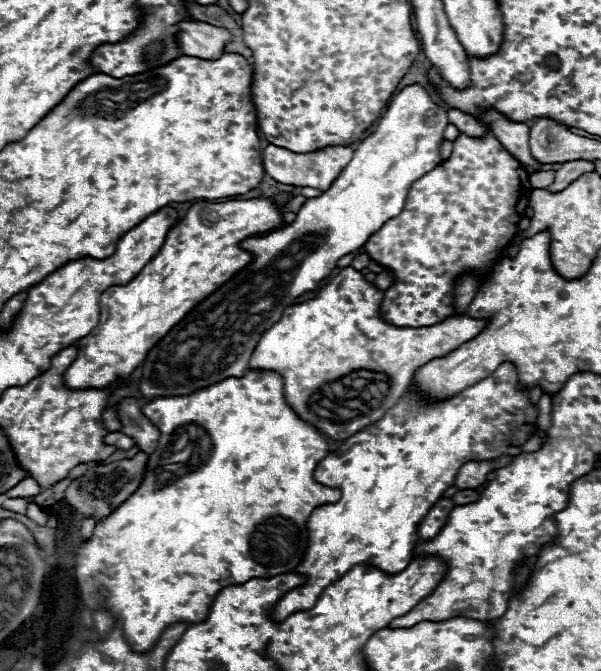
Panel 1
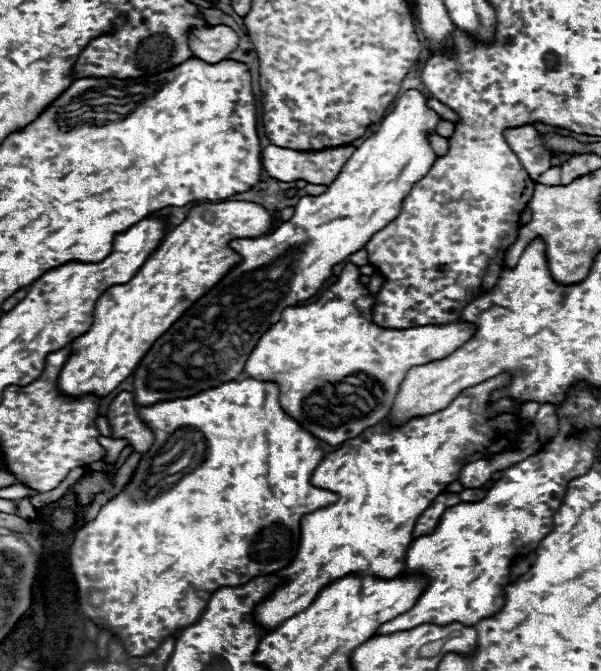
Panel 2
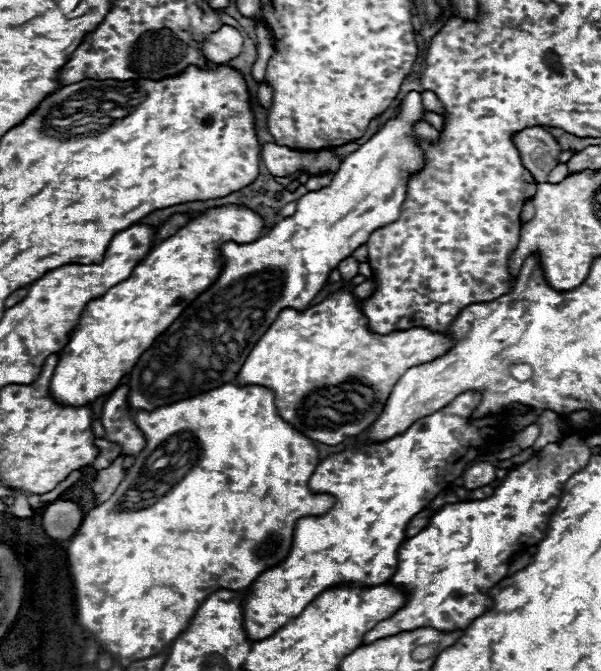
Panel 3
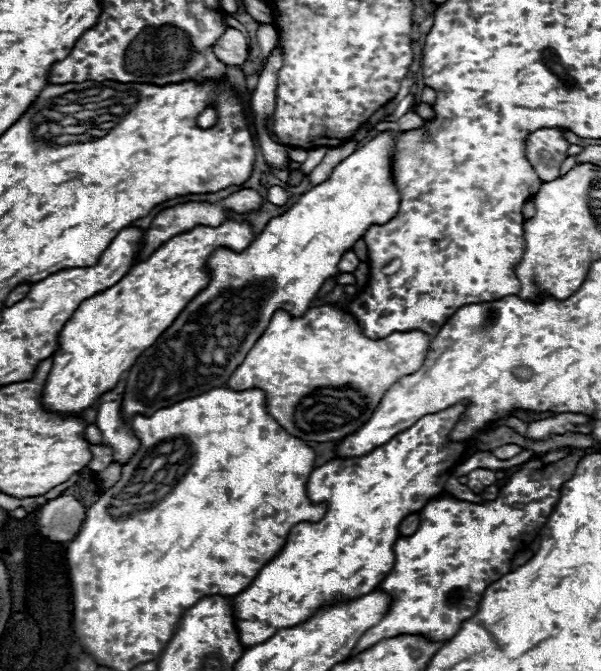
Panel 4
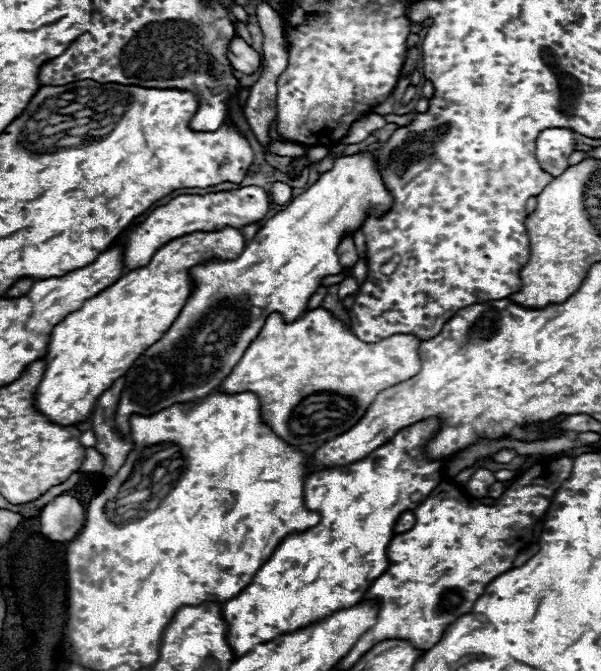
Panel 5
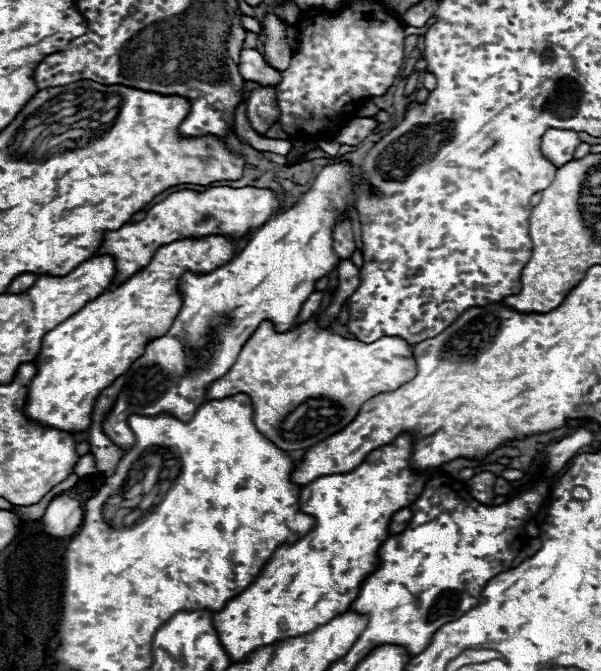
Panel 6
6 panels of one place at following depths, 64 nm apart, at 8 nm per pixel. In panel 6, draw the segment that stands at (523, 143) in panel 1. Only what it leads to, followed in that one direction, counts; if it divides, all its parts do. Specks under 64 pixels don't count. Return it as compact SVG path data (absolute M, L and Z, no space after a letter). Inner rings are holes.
M550 128L542 136L542 152L546 158L550 158L556 168L560 164L566 164L568 160L574 158L576 148L582 144L578 138L578 132L574 130L560 130L560 128Z

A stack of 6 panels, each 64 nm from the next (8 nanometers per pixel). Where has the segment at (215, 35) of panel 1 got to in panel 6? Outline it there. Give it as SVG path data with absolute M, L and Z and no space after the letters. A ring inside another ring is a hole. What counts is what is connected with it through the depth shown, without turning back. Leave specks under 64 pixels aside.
M248 48L240 54L240 74L244 80L252 80L258 86L278 86L282 82L282 72L268 66L260 52Z

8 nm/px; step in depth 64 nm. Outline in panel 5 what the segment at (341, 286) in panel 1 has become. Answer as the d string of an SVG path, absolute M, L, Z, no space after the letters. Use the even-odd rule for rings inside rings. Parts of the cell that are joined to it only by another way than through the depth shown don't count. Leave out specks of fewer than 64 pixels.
M344 236L342 240L340 240L340 244L338 244L338 258L340 258L340 264L346 268L352 268L354 266L354 262L358 260L358 254L356 254L356 246L354 246L354 240L352 240L352 236ZM310 310L292 324L284 324L280 314L270 314L260 334L246 348L244 356L232 368L232 372L222 380L218 390L224 394L254 392L260 400L262 422L290 446L324 442L352 428L364 416L366 408L378 392L396 386L420 372L418 344L420 340L408 334L394 334L380 342L366 344L338 320L334 320L328 310Z

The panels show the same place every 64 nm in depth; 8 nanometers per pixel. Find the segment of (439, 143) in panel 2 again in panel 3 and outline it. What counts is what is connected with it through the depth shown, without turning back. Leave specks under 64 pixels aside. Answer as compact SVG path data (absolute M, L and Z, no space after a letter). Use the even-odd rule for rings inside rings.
M420 121L413 127L414 131L418 136L426 141L434 144L438 141L439 132L430 126L426 121Z

